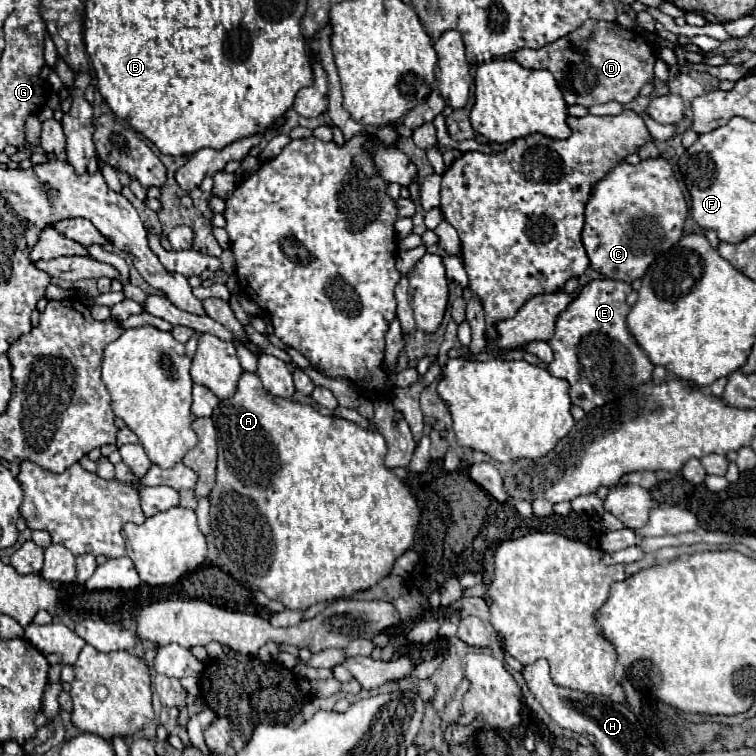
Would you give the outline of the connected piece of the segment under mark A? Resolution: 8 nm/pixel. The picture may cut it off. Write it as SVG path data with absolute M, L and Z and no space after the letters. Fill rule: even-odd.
M247 372L239 380L235 396L219 402L219 406L213 410L211 418L213 418L213 422L217 426L217 434L219 434L217 484L211 490L211 530L215 534L215 546L217 546L217 552L221 558L221 568L225 572L229 572L241 584L261 590L267 598L279 600L289 610L307 610L313 604L335 602L339 598L349 598L355 592L373 588L381 578L385 578L391 572L395 560L413 546L415 530L419 524L419 506L417 506L415 498L411 496L411 492L403 486L403 482L387 466L383 466L387 444L379 432L369 432L369 430L365 430L349 420L337 418L337 416L323 416L307 404L271 396L263 388L257 374L247 374Z

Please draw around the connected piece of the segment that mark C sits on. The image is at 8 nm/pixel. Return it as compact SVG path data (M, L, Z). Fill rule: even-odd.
M653 158L639 164L621 164L613 168L601 182L595 184L595 192L589 198L585 208L585 226L583 226L583 244L591 260L591 268L607 278L633 282L643 278L649 264L665 250L669 250L683 234L683 224L687 218L687 202L675 180L673 168L665 158Z

